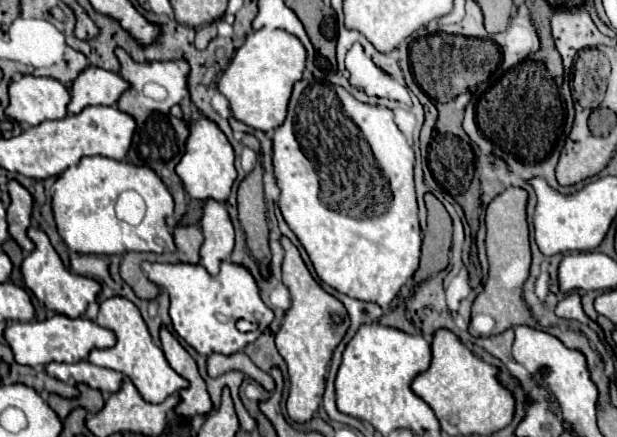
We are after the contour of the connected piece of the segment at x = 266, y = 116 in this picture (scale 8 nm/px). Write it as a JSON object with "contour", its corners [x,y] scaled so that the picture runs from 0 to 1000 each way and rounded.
{"contour":[[[418,66],[399,80],[399,94],[382,112],[370,158],[350,185],[353,208],[370,227],[376,263],[428,304],[444,300],[464,268],[467,227],[480,185],[489,181],[496,117],[486,89],[460,66]]]}

